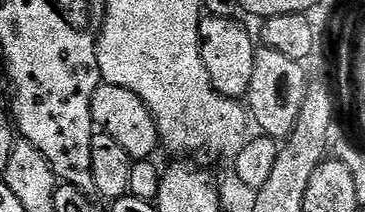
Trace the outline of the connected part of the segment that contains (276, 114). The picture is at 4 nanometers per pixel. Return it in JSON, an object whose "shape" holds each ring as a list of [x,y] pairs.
{"shape":[[[261,47],[255,55],[255,71],[251,71],[251,87],[247,94],[247,113],[258,125],[266,137],[284,139],[291,135],[297,126],[299,115],[303,111],[303,99],[307,95],[307,83],[310,74],[305,73],[306,66],[279,51]]]}

